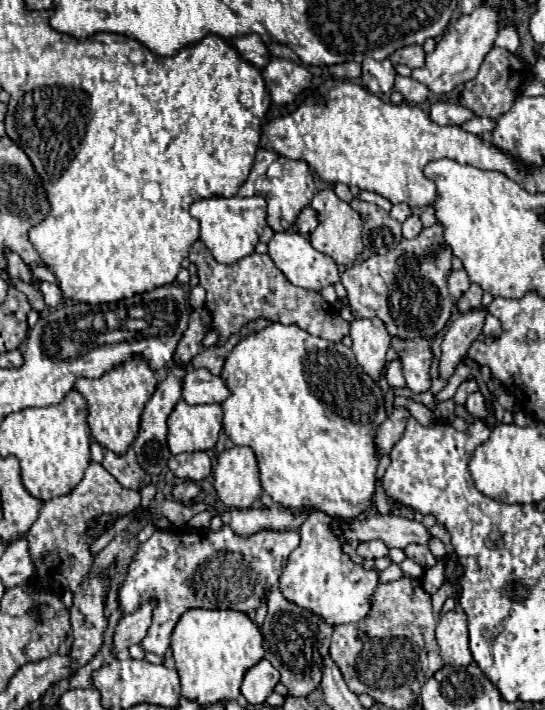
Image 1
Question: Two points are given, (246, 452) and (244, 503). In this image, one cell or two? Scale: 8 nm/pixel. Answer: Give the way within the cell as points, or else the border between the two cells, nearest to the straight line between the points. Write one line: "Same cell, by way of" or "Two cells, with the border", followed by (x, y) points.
Same cell, by way of (250, 470)

